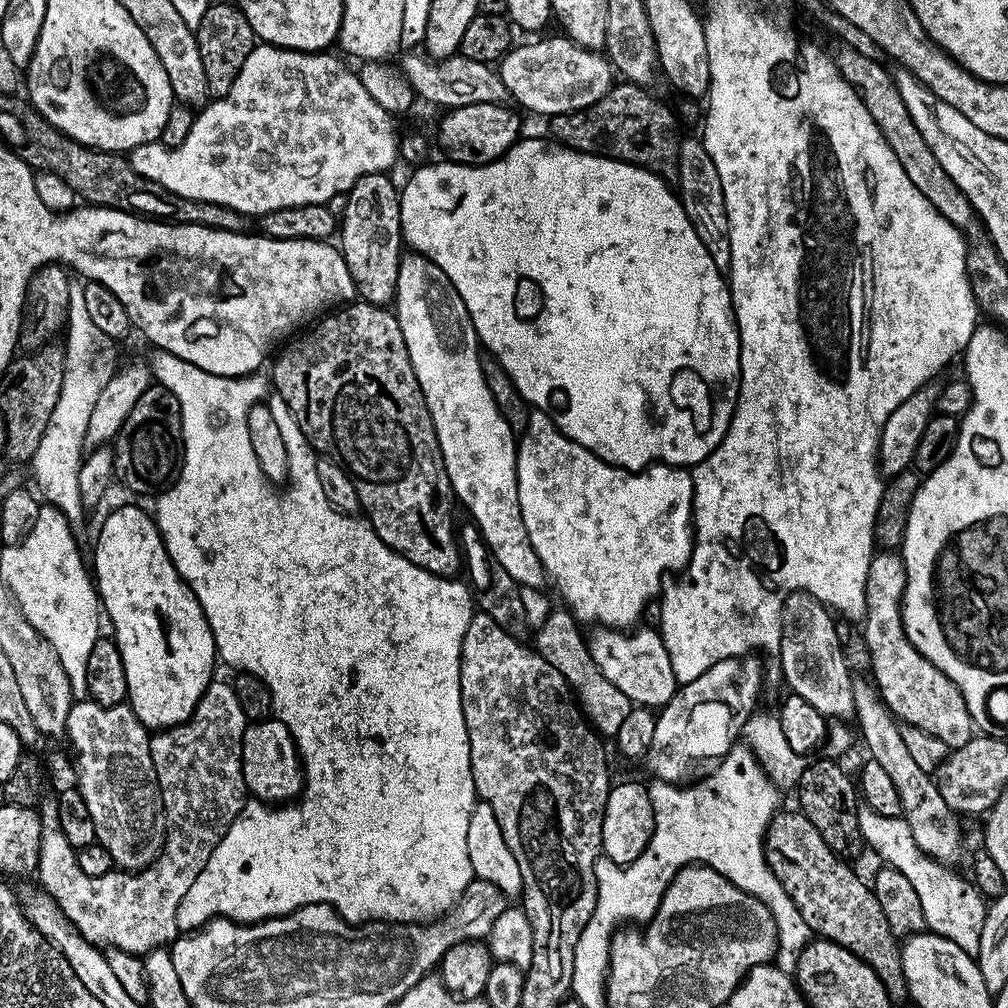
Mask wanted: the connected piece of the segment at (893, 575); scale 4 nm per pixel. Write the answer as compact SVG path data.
M880 550L873 555L870 570L866 574L864 644L868 647L868 660L872 663L874 687L885 707L897 721L905 720L908 728L918 730L946 742L950 749L958 749L974 736L974 721L968 713L962 694L919 652L906 638L900 606L904 603L904 587L907 575L904 561L895 551Z

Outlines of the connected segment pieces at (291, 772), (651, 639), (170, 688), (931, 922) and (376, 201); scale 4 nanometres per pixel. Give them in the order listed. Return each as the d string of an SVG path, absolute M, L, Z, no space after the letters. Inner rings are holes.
M275 718L253 721L243 732L243 780L245 789L268 804L286 802L302 790L302 774L296 744L286 725Z
M597 627L593 631L596 633L587 637L586 645L598 670L602 670L607 680L614 682L614 686L618 686L618 690L622 690L622 694L626 694L626 698L631 700L633 705L659 710L677 695L678 685L659 631L655 627L639 628L621 630Z
M132 504L114 509L105 518L96 536L96 557L90 560L90 564L94 569L94 583L103 615L106 620L108 616L116 631L114 639L126 676L128 707L138 722L149 730L173 728L176 724L192 719L193 710L214 679L212 671L218 665L216 637L208 625L208 619L204 617L203 606L172 564L155 519Z
M867 806L859 809L860 833L865 845L873 848L884 859L883 863L893 872L903 876L913 886L914 894L918 894L918 902L922 902L922 914L929 932L954 942L954 946L962 946L962 950L975 953L981 938L982 922L986 911L985 897L971 879L955 876L951 867L941 861L932 859L914 842L910 834L910 826L903 815L883 816Z
M380 172L360 178L347 193L346 210L338 224L338 247L350 270L350 278L354 278L357 297L363 303L381 306L391 305L396 299L396 283L402 255L399 189L389 178L387 173Z

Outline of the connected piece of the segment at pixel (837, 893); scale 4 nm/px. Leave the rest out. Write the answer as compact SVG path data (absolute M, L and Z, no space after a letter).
M777 811L764 834L764 859L772 873L782 882L786 894L798 906L802 920L811 933L846 947L848 951L868 963L880 978L891 1001L907 997L905 978L901 972L900 944L890 930L886 916L869 885L856 877L852 868L844 868L845 861L826 846L822 834L803 811Z

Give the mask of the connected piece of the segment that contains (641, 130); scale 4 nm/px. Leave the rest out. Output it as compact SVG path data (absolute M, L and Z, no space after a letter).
M613 83L612 89L590 107L551 117L551 139L593 151L603 149L603 153L624 156L628 163L650 170L655 176L675 177L682 139L681 133L676 133L678 116L648 91L647 87L634 83Z

